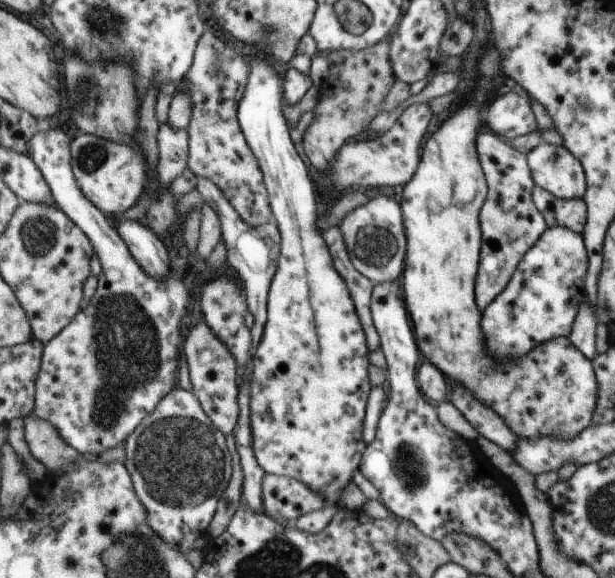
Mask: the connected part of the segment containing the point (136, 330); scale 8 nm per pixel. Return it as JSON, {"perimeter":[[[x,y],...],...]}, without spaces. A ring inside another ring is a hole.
{"perimeter":[[[43,128],[29,141],[29,153],[50,184],[58,207],[73,218],[93,242],[102,271],[98,291],[88,307],[82,309],[72,324],[45,344],[37,379],[35,408],[30,414],[51,421],[61,431],[62,437],[81,454],[99,457],[105,451],[126,443],[130,435],[157,411],[158,404],[178,387],[180,342],[185,339],[182,336],[182,317],[188,305],[188,291],[184,283],[171,273],[162,280],[146,273],[119,231],[112,227],[110,217],[82,193],[72,167],[71,143],[70,137],[60,128]]]}

